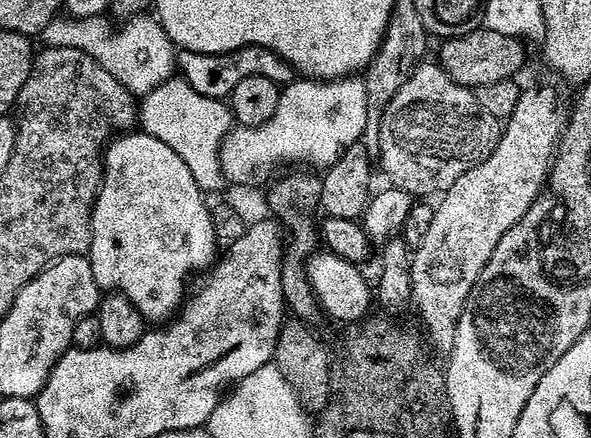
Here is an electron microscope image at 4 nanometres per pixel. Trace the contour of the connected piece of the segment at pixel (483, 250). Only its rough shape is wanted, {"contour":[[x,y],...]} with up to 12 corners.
{"contour":[[525,87],[500,140],[435,201],[412,258],[433,349],[545,191],[569,105]]}

